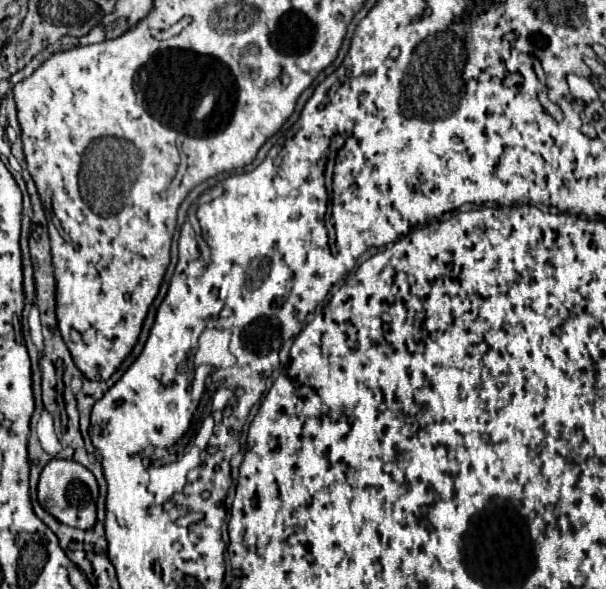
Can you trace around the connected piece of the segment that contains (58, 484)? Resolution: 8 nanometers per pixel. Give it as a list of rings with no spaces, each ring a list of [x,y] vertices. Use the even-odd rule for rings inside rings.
[[[53,458],[41,472],[37,484],[37,500],[59,522],[75,528],[91,528],[95,524],[95,502],[99,496],[95,476],[81,464],[73,460]]]

